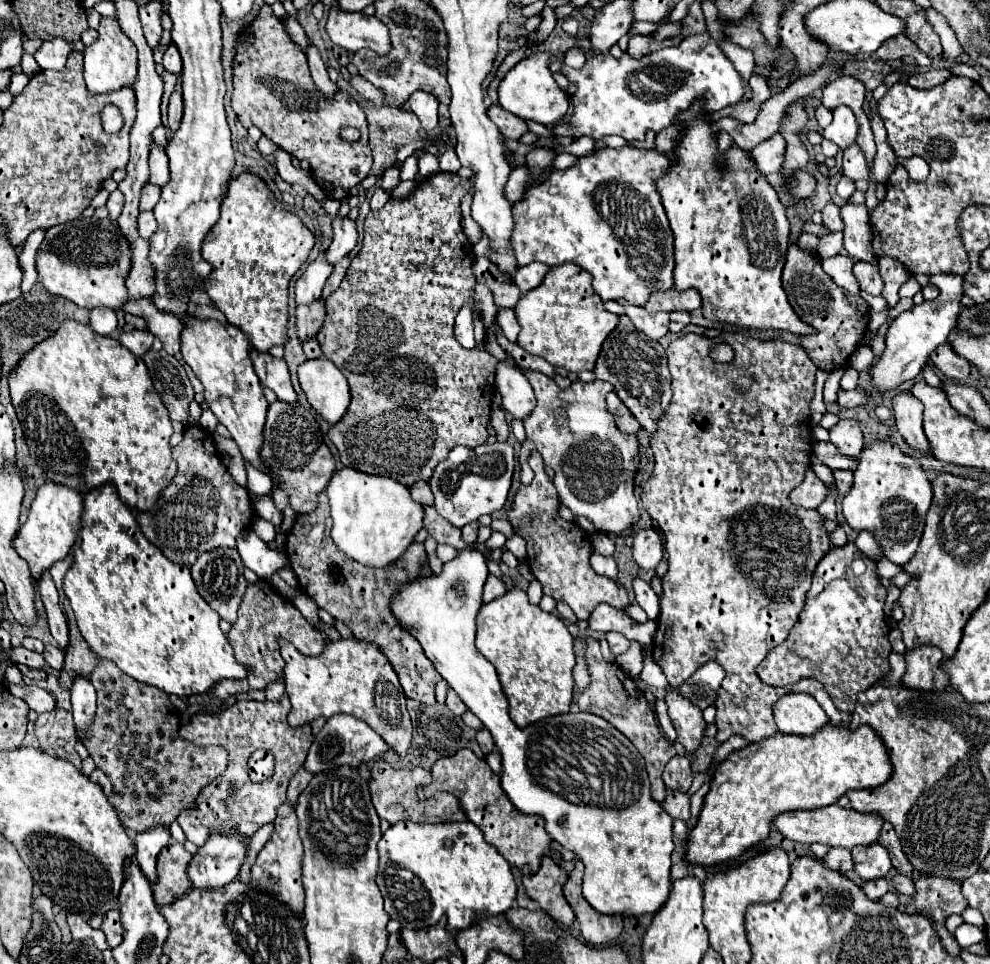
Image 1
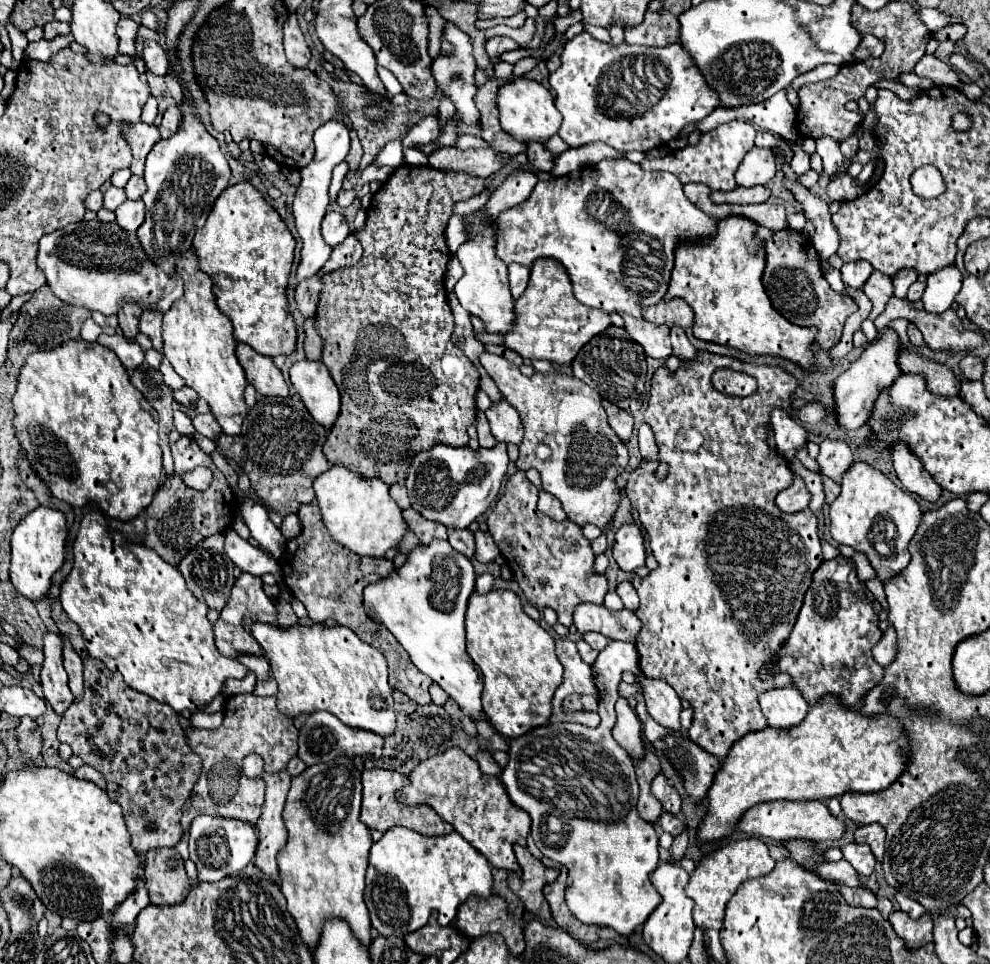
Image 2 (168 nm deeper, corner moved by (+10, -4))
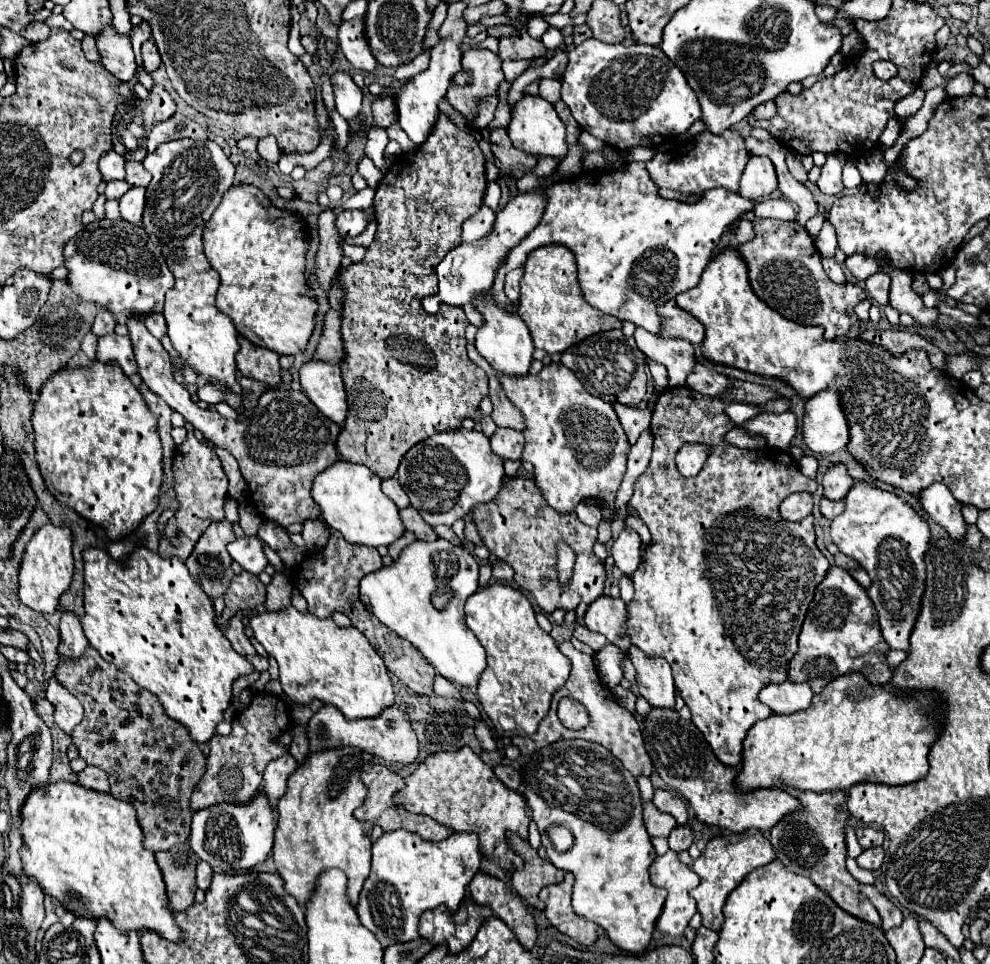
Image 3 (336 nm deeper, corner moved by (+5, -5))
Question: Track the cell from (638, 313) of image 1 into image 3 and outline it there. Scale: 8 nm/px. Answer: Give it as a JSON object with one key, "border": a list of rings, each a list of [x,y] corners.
{"border":[[[641,327],[635,329],[635,341],[637,347],[643,351],[643,355],[655,363],[661,363],[667,367],[669,375],[669,387],[685,385],[685,379],[695,363],[695,351],[691,343],[683,339],[665,339],[661,335],[649,333]]]}

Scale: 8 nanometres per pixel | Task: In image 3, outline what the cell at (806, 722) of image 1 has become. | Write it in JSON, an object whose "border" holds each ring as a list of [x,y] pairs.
{"border":[[[783,681],[779,685],[767,685],[759,693],[759,701],[765,703],[773,713],[791,715],[797,711],[803,711],[811,705],[813,691],[807,683],[795,683],[795,681]]]}

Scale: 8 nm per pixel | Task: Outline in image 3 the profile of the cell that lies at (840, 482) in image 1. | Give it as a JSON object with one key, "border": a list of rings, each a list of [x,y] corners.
{"border":[[[823,497],[823,499],[821,499],[821,503],[819,503],[819,509],[821,509],[823,517],[833,519],[835,515],[839,515],[839,513],[843,511],[843,501],[833,501],[833,499]]]}

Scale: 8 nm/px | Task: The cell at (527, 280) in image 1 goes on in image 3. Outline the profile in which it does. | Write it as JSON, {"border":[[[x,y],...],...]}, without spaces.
{"border":[[[519,267],[519,269],[515,269],[515,271],[511,271],[511,275],[507,275],[507,279],[505,279],[505,295],[509,297],[509,301],[513,301],[513,303],[517,303],[517,299],[519,299],[519,283],[521,283],[521,279],[523,279],[523,269]]]}

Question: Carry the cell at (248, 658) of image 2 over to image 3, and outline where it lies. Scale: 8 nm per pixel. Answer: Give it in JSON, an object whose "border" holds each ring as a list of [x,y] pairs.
{"border":[[[235,615],[235,617],[231,619],[231,623],[227,625],[227,631],[225,631],[225,637],[231,641],[233,649],[235,649],[239,655],[243,655],[243,657],[251,657],[251,655],[257,655],[255,647],[251,645],[249,637],[247,637],[247,635],[245,635],[245,631],[243,631],[241,615]]]}

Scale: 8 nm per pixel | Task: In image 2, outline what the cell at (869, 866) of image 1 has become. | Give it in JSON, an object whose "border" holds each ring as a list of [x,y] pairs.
{"border":[[[852,842],[852,844],[846,844],[846,846],[842,848],[842,852],[844,852],[844,860],[848,860],[848,862],[856,868],[856,872],[858,872],[860,876],[870,876],[870,874],[874,872],[876,858],[874,858],[870,846]]]}

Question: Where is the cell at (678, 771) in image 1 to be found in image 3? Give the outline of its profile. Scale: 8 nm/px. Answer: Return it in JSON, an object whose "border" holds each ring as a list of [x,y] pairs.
{"border":[[[657,789],[657,791],[655,791],[655,797],[653,797],[653,803],[657,805],[657,809],[673,815],[679,825],[685,825],[685,823],[687,823],[685,803],[683,803],[675,793],[665,791],[665,789]]]}

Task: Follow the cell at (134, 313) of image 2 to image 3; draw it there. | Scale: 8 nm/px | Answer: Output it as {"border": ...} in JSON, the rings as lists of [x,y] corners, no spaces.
{"border":[[[129,317],[127,329],[143,383],[147,383],[147,387],[167,405],[179,411],[199,433],[203,433],[205,439],[209,439],[215,447],[227,449],[237,459],[239,471],[249,485],[249,499],[261,517],[271,519],[285,529],[293,523],[319,517],[319,505],[311,497],[311,483],[317,473],[325,471],[339,459],[335,439],[341,427],[337,423],[327,419],[301,391],[283,387],[267,389],[259,397],[251,417],[243,421],[223,419],[217,411],[209,411],[193,403],[189,391],[173,379],[169,353],[163,349],[159,339],[149,335],[141,317]]]}

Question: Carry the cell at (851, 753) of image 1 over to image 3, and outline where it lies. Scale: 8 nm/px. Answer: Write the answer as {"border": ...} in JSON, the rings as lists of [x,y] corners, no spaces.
{"border":[[[843,675],[843,679],[833,679],[819,695],[813,697],[813,703],[809,709],[799,711],[795,715],[771,715],[765,721],[755,723],[745,741],[743,741],[743,761],[741,761],[741,771],[735,777],[735,787],[739,791],[757,791],[757,789],[775,789],[779,785],[785,787],[793,787],[793,789],[809,789],[809,791],[847,791],[851,785],[857,783],[883,783],[883,785],[907,785],[913,781],[919,781],[927,775],[929,771],[929,763],[927,763],[927,753],[931,743],[937,739],[939,735],[939,719],[931,713],[931,705],[937,703],[937,695],[933,693],[913,693],[913,695],[897,695],[893,691],[885,691],[879,687],[871,687],[867,683],[867,679],[863,679],[861,675]]]}

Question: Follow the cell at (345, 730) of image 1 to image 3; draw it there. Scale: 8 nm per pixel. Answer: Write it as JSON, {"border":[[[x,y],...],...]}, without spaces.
{"border":[[[325,705],[309,719],[307,737],[309,737],[309,745],[311,745],[313,753],[351,745],[351,747],[359,747],[371,755],[383,757],[389,763],[413,763],[417,759],[417,737],[409,725],[407,715],[401,713],[397,707],[383,711],[383,715],[375,717],[375,719],[347,721],[347,719],[343,719],[341,711],[335,711],[335,707]]]}

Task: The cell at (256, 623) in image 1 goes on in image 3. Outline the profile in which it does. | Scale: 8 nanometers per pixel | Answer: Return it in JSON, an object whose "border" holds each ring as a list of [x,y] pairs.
{"border":[[[243,571],[241,575],[237,575],[231,583],[231,587],[227,589],[227,597],[225,597],[225,611],[221,613],[221,617],[217,617],[217,627],[221,631],[227,629],[229,619],[243,609],[255,609],[257,605],[265,603],[265,585],[259,581],[259,577]]]}

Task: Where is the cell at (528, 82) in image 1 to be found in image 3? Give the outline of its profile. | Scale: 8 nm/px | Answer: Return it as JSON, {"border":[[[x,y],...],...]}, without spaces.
{"border":[[[523,95],[515,107],[511,109],[511,121],[507,125],[507,133],[515,147],[529,151],[531,155],[551,155],[563,159],[567,155],[565,145],[565,125],[559,119],[555,107],[539,95]]]}

